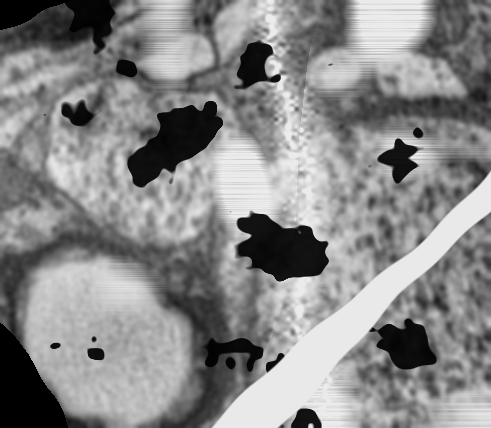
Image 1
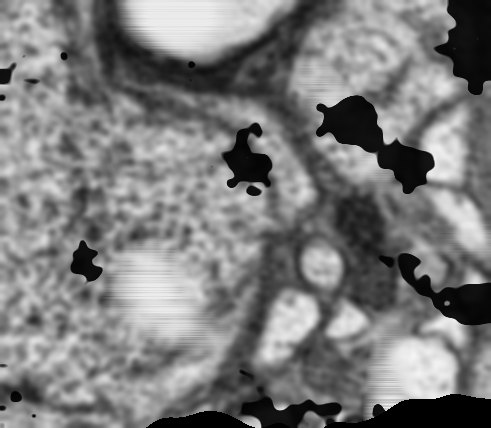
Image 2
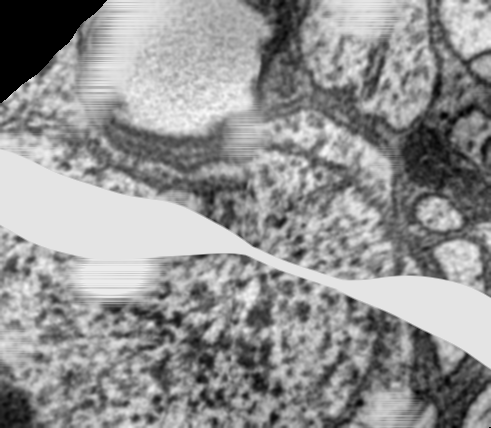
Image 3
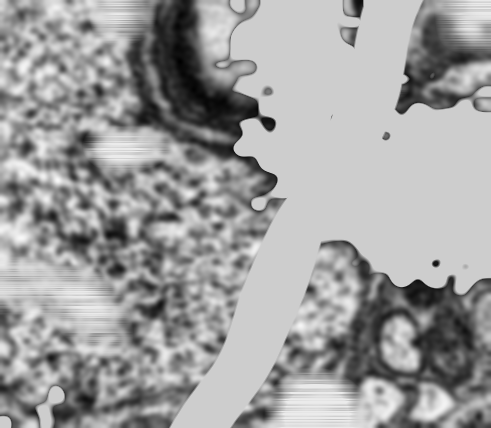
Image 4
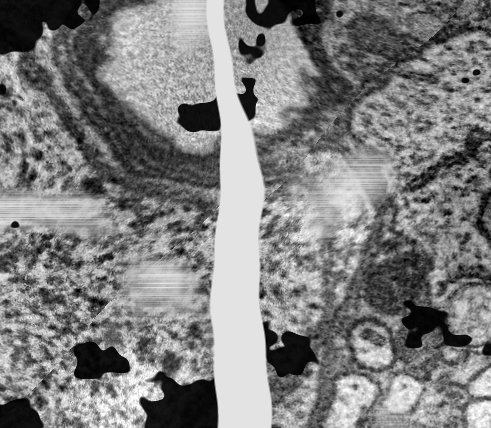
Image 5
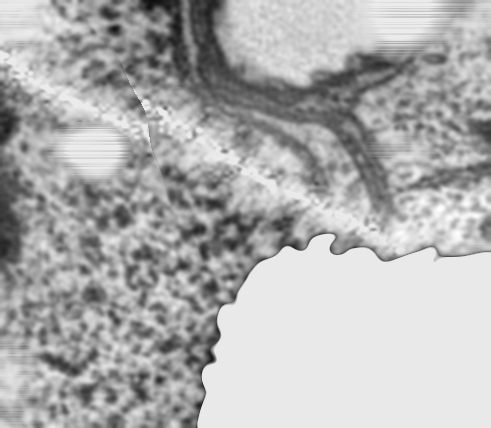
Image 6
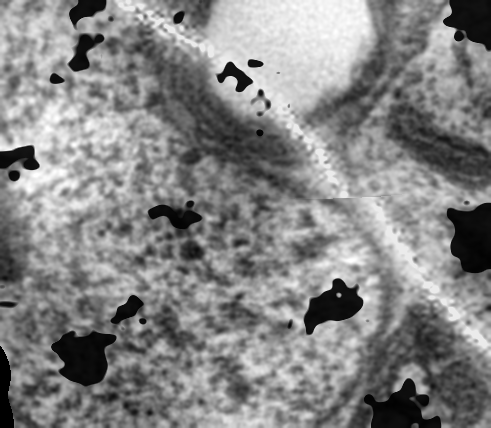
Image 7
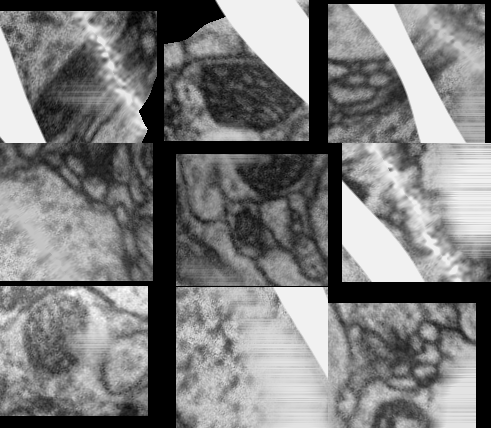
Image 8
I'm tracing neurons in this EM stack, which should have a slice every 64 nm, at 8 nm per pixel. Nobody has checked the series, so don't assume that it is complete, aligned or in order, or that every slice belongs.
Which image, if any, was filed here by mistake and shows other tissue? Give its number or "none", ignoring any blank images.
8

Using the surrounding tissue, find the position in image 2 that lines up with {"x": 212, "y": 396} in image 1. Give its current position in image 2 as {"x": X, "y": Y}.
{"x": 119, "y": 49}

